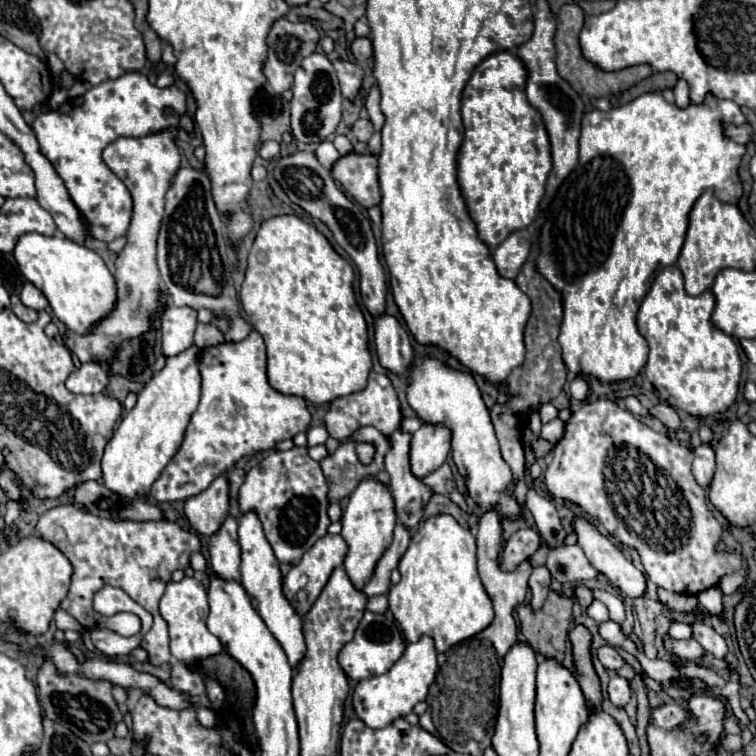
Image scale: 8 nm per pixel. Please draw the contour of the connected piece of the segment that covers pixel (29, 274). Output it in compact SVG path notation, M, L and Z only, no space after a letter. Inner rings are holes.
M38 232L20 236L14 258L20 272L48 298L52 312L68 330L78 334L90 334L100 320L114 312L118 300L118 288L114 284L114 274L106 268L104 260L90 248L80 246L68 238L44 236Z

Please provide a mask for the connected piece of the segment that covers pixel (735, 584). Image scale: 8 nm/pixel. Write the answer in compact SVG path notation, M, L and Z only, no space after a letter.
M730 572L730 574L726 574L726 576L722 576L720 578L720 590L724 592L724 594L732 594L732 592L736 592L738 588L740 588L740 584L742 584L742 574L740 572Z

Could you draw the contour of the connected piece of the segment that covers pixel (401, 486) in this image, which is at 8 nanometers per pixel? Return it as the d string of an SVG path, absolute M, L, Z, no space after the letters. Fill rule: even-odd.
M398 426L394 434L388 436L388 440L390 440L390 452L384 458L384 466L390 476L390 490L396 502L398 522L402 522L406 528L412 530L418 526L424 506L432 496L432 490L426 484L422 484L422 480L416 478L410 470L412 434L404 432Z

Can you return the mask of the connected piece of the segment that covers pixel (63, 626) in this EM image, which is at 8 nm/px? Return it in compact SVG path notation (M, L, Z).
M62 608L56 610L54 620L56 620L56 626L58 626L60 630L80 630L78 620L74 620L74 618L72 618L66 610L62 610Z

